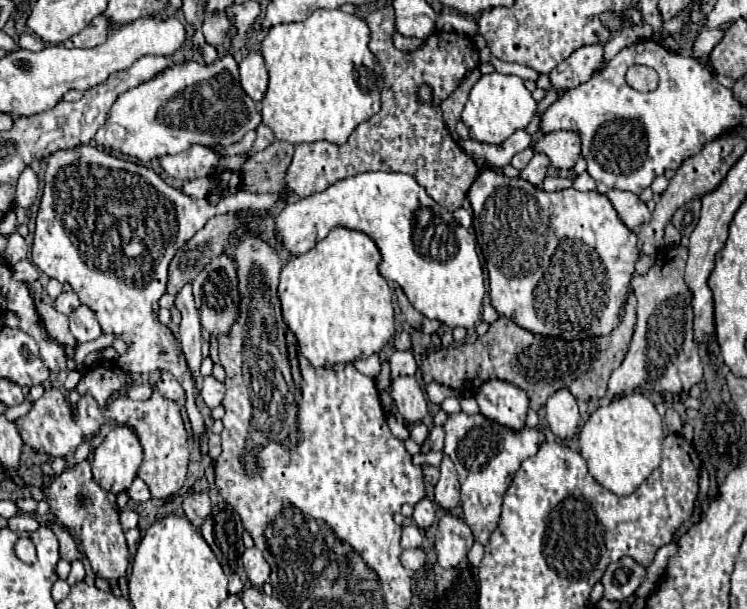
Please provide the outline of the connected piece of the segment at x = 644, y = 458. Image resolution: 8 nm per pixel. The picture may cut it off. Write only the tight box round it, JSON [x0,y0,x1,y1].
[578,394,662,496]

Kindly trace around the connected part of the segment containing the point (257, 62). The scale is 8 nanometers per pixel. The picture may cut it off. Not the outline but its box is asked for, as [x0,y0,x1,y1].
[240,52,268,102]

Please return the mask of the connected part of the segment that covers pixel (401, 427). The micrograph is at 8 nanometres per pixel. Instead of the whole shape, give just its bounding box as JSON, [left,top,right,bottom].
[388,414,410,440]

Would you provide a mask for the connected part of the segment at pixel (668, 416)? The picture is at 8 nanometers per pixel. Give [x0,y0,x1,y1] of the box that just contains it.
[664,408,683,433]

